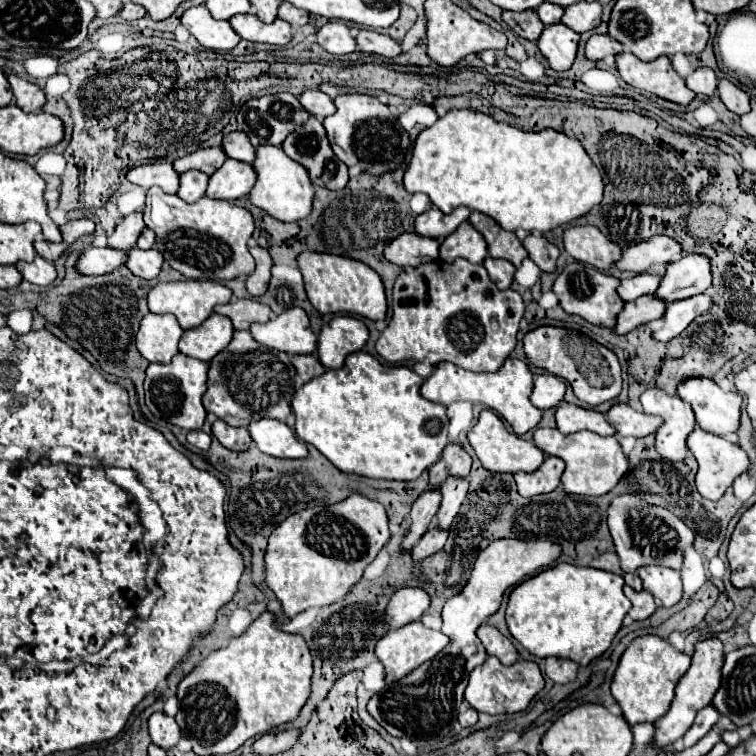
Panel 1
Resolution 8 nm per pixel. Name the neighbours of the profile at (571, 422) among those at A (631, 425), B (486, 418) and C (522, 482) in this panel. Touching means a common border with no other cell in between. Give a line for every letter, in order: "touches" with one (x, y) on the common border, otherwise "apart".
A: touches (610, 425)
B: apart
C: apart

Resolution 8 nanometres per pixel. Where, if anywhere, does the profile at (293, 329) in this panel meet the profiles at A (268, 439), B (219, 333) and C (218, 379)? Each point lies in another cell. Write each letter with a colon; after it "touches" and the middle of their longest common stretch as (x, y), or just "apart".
A: apart
B: apart
C: touches (268, 346)

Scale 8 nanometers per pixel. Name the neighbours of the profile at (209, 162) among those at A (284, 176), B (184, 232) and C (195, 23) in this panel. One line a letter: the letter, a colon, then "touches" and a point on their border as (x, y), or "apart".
A: apart
B: apart
C: apart

